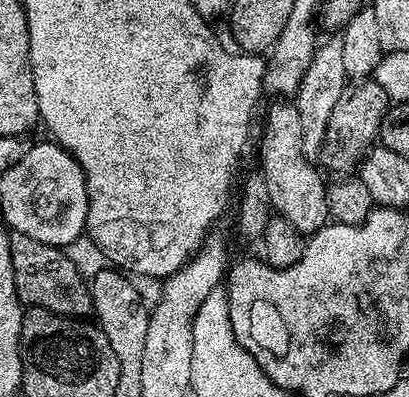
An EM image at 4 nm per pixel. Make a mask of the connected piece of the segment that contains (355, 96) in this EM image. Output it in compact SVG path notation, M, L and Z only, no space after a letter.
M355 80L348 84L341 92L341 100L337 100L333 113L329 115L329 128L325 128L325 140L318 156L321 166L323 162L322 169L332 170L335 176L354 175L371 147L376 145L381 120L388 105L385 88L374 80Z

